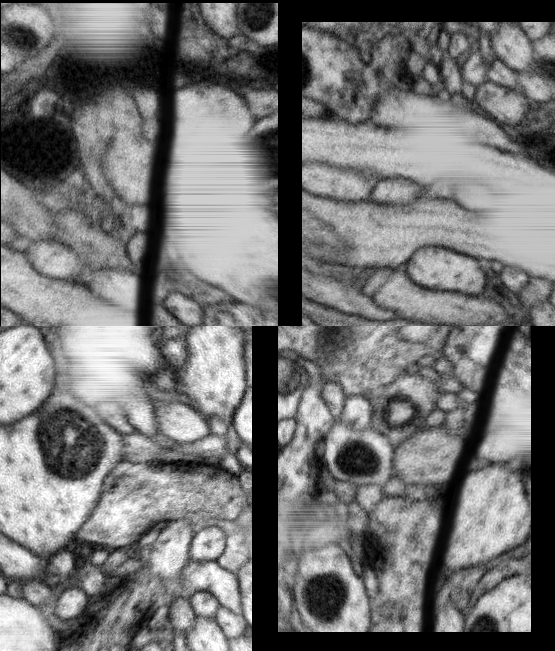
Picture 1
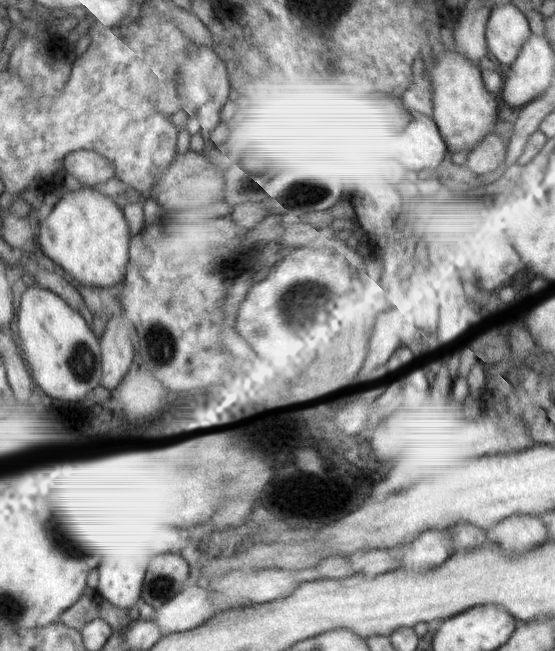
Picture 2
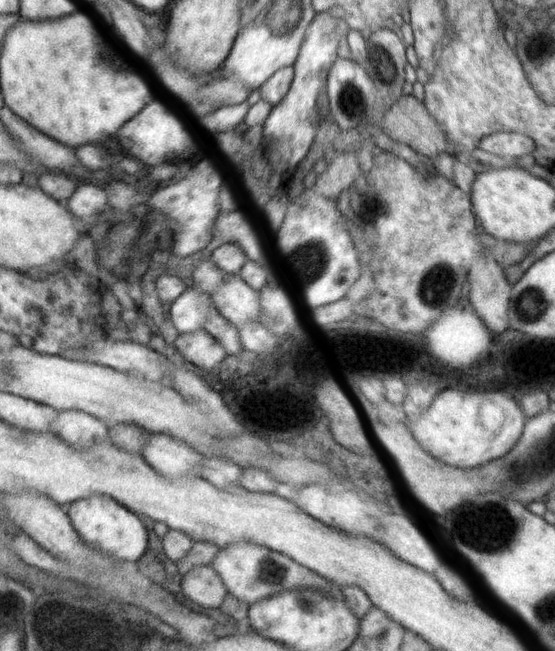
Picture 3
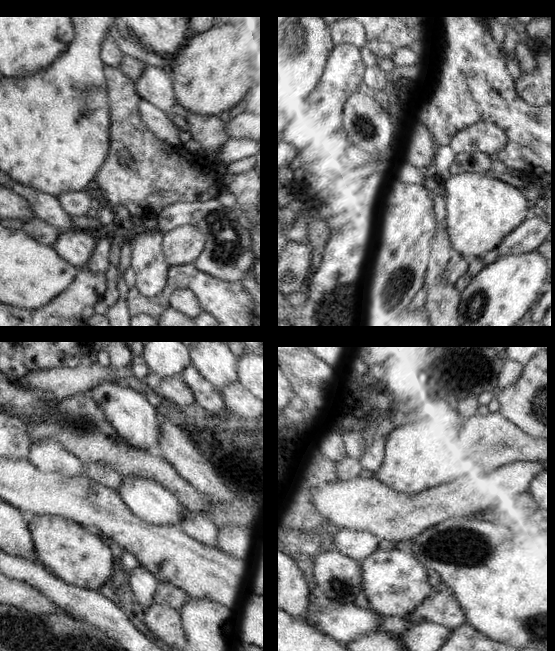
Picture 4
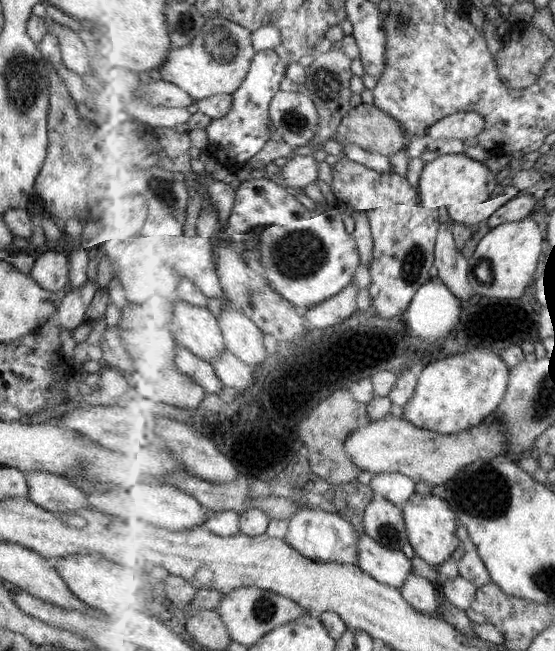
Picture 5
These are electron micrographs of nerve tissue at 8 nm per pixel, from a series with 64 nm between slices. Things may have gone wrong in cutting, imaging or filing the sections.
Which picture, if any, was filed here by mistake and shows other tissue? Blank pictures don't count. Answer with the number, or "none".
none

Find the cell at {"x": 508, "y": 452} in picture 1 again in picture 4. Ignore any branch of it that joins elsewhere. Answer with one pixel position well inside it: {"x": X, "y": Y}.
{"x": 485, "y": 137}

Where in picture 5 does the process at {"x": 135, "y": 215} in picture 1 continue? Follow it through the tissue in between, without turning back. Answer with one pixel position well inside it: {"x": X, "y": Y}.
{"x": 396, "y": 488}

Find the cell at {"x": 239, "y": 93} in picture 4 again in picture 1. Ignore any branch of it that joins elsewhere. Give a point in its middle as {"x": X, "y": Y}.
{"x": 219, "y": 380}

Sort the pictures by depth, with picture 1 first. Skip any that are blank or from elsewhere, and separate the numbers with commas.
1, 2, 3, 5, 4

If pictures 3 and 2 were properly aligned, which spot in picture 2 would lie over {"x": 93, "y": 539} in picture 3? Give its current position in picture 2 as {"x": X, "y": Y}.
{"x": 484, "y": 650}

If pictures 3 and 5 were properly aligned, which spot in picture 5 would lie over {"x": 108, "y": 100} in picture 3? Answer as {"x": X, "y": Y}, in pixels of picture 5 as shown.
{"x": 17, "y": 153}

